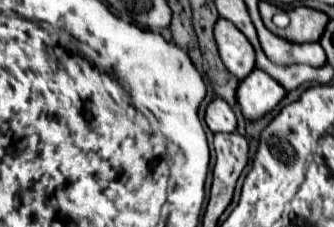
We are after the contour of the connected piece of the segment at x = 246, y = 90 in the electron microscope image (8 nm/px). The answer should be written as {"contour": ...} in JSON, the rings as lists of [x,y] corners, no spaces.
{"contour":[[[255,69],[247,79],[239,83],[239,105],[245,119],[259,119],[269,113],[283,97],[285,89],[267,75],[263,69]]]}

